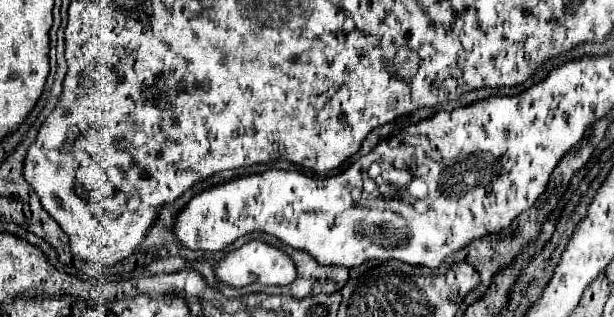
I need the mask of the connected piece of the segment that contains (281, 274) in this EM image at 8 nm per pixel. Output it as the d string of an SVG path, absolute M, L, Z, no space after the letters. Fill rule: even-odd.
M250 241L244 247L228 253L222 261L214 265L216 275L220 281L224 281L230 287L244 287L250 283L262 283L262 285L290 285L296 279L296 265L288 253L282 249L276 249L264 241Z

